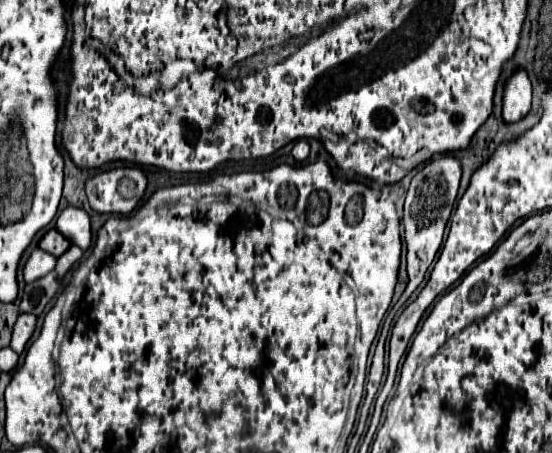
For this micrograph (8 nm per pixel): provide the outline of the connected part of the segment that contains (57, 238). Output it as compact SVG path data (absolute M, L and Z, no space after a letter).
M48 230L46 236L40 240L40 248L58 258L70 248L70 242L58 230Z

